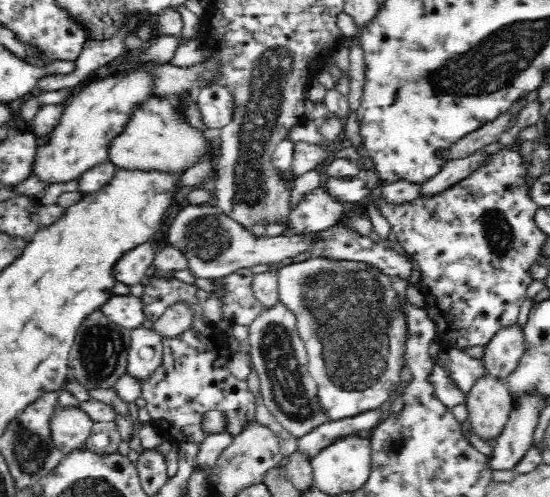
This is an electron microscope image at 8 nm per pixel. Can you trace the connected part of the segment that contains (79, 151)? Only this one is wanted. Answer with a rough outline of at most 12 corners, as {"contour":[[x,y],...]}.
{"contour":[[147,72],[102,76],[37,140],[49,187],[109,161],[109,141],[152,96]]}

